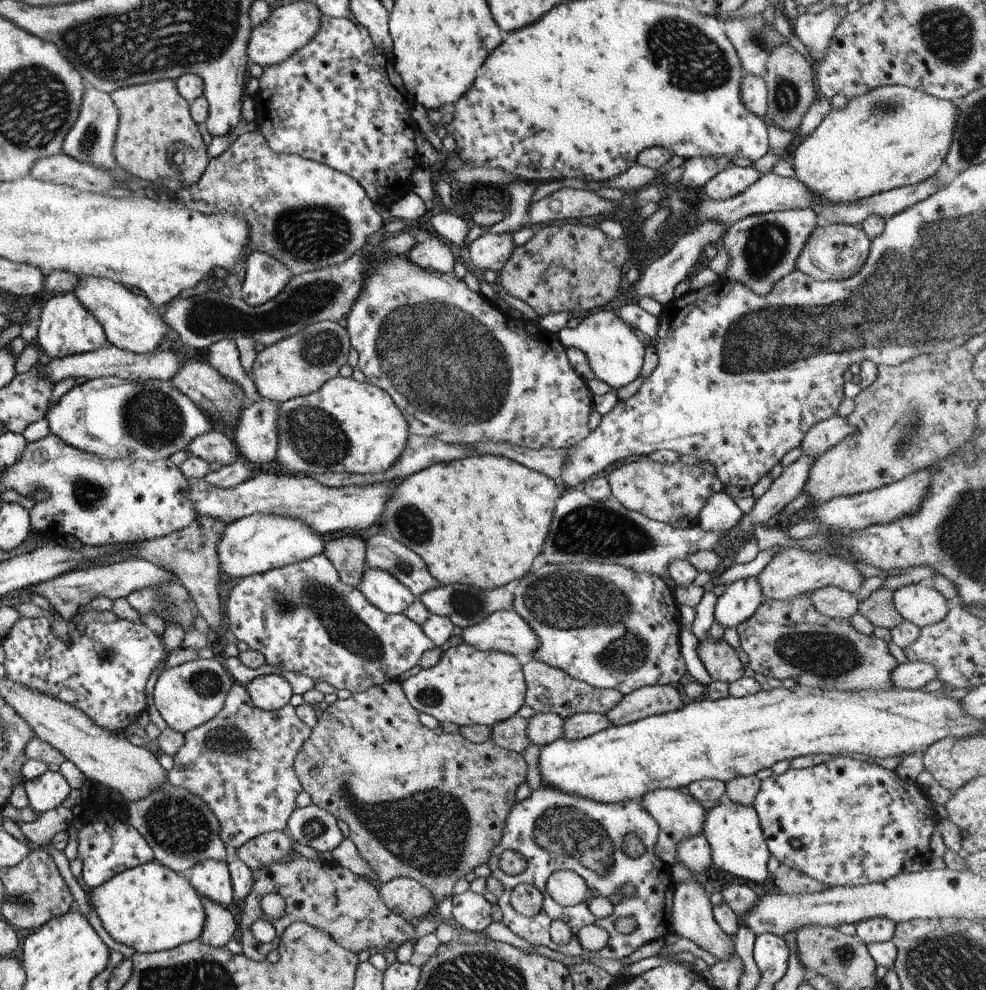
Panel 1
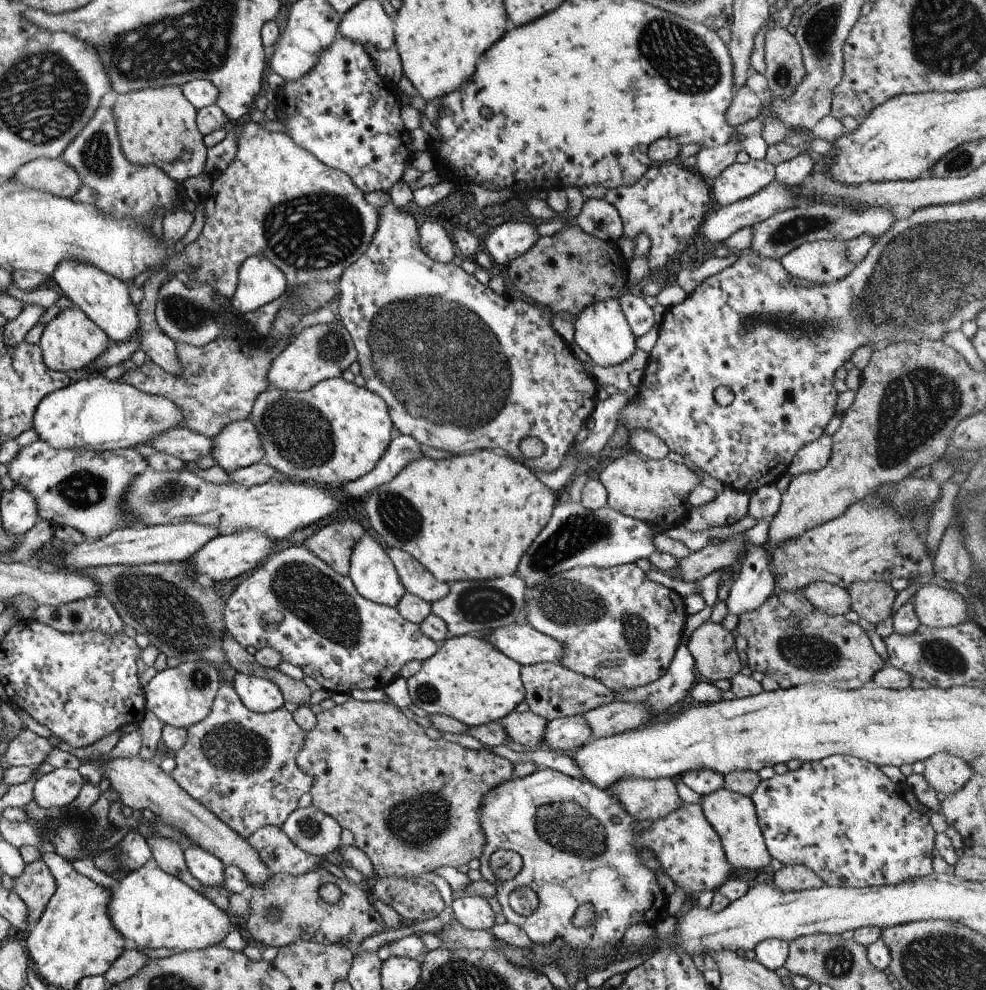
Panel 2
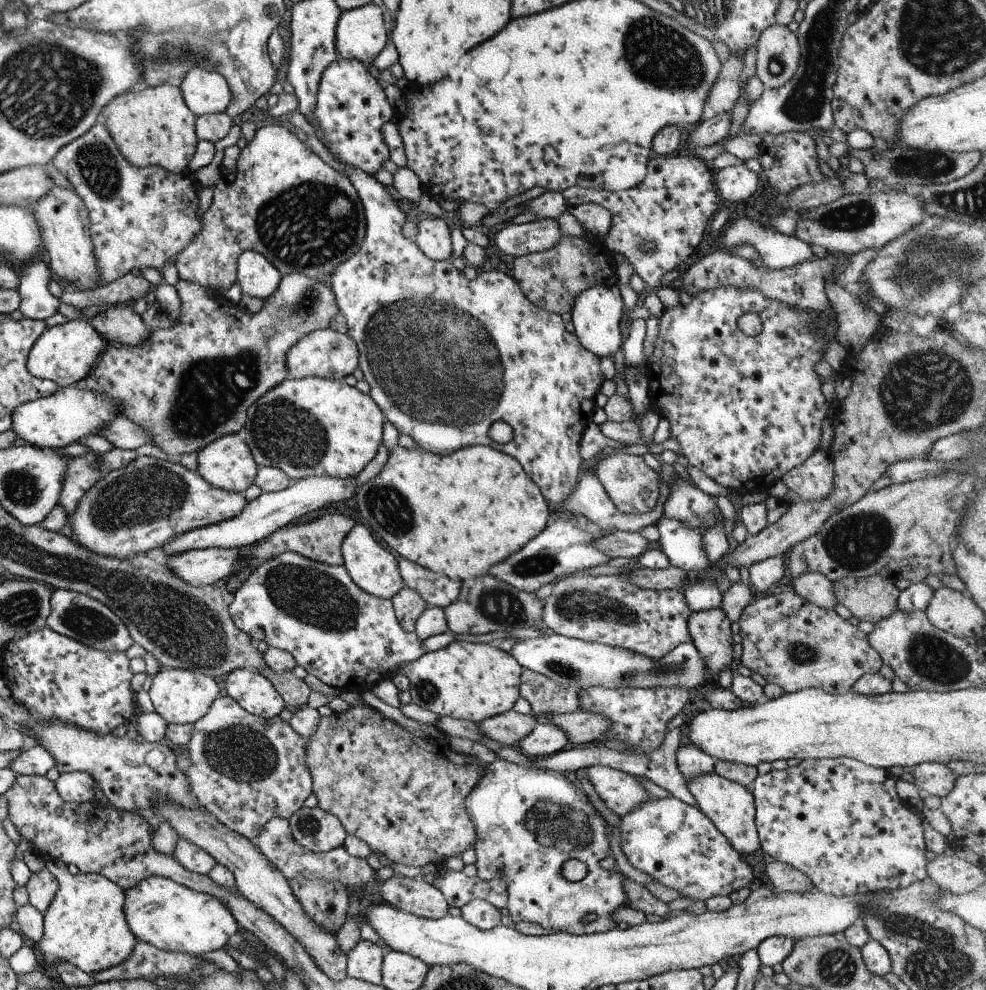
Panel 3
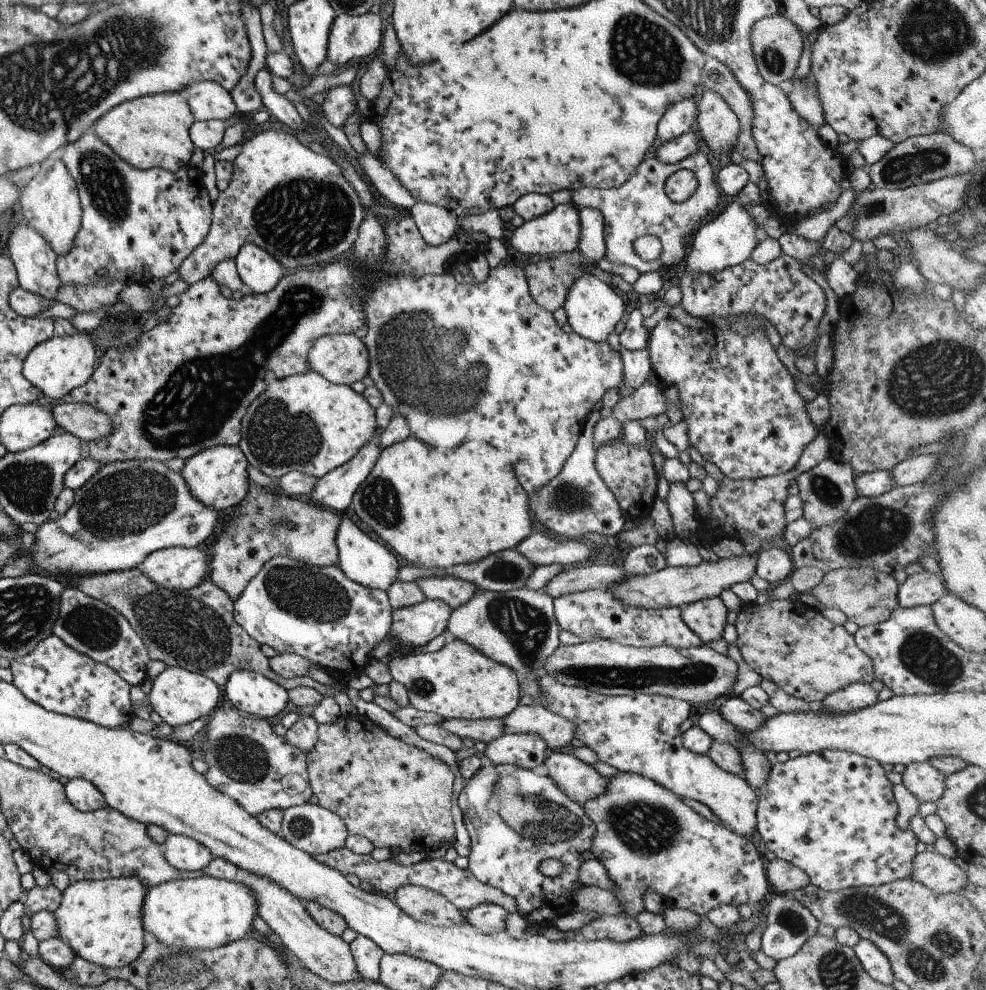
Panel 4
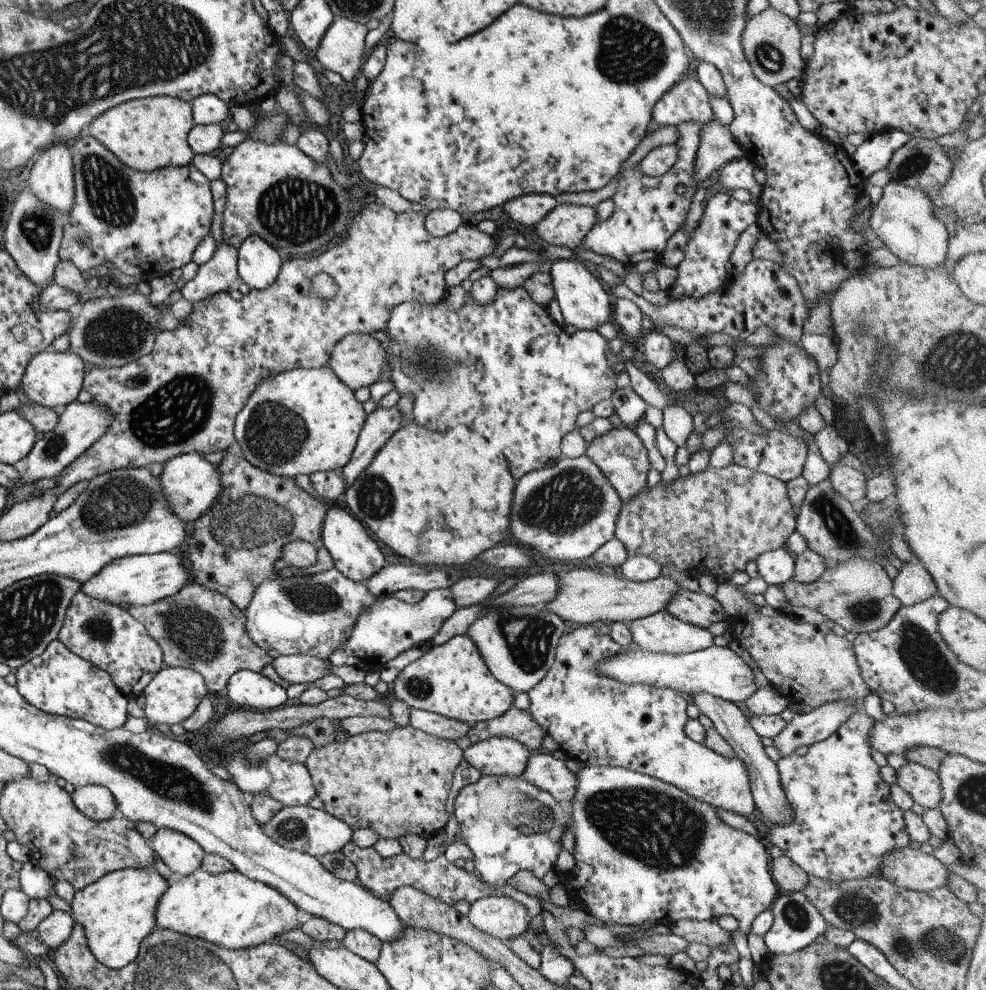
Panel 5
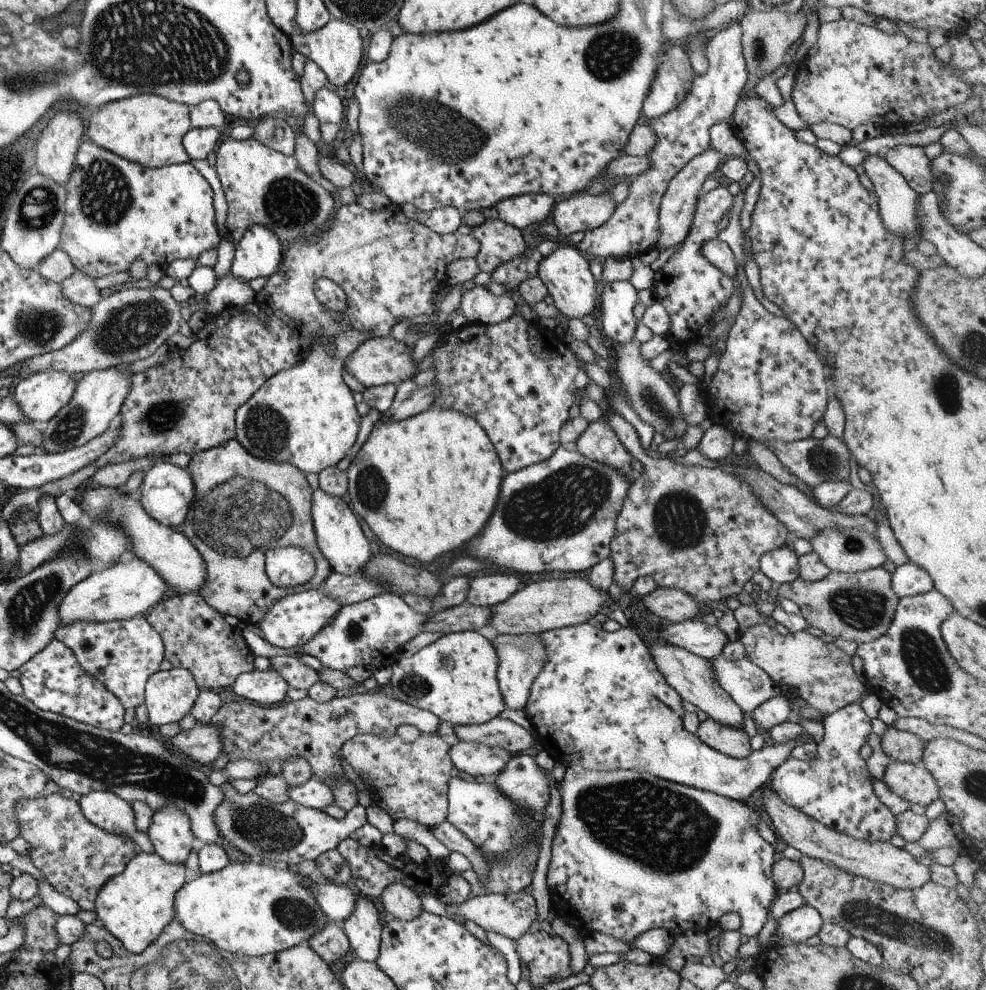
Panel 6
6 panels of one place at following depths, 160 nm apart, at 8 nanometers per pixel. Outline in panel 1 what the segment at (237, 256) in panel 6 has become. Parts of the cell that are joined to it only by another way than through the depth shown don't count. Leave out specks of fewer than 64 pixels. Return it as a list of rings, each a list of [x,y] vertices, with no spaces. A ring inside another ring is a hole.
[[[255,251],[245,256],[242,268],[241,298],[256,307],[277,296],[292,277],[289,269],[268,254]]]

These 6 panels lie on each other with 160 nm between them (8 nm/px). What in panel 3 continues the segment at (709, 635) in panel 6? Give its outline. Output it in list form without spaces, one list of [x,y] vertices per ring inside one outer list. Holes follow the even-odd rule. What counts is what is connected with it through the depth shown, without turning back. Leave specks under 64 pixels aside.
[[[578,574],[559,580],[551,588],[551,594],[543,601],[542,624],[564,637],[627,649],[636,655],[651,658],[651,660],[665,656],[679,643],[691,642],[686,630],[686,620],[690,610],[683,594],[675,589],[660,591],[640,589],[629,583],[624,576],[593,577]]]

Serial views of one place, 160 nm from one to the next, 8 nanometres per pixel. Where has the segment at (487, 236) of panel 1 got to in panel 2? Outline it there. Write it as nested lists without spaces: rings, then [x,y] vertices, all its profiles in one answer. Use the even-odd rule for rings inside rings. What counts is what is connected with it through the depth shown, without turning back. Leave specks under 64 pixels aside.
[[[504,221],[489,232],[482,244],[485,246],[485,250],[487,250],[491,262],[507,265],[510,260],[513,260],[516,256],[522,255],[526,250],[529,250],[538,238],[539,236],[534,222]]]

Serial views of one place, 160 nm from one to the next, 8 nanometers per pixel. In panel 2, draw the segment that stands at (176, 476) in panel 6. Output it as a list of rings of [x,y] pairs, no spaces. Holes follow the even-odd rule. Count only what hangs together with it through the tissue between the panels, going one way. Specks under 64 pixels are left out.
[[[248,419],[229,423],[210,441],[210,456],[214,464],[226,473],[248,467],[264,458],[258,434]]]

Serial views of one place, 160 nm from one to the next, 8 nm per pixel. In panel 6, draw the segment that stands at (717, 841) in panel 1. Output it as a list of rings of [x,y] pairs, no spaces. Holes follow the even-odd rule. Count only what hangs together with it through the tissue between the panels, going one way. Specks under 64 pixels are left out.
[[[585,621],[584,623],[543,631],[538,638],[542,641],[542,645],[544,646],[545,658],[540,666],[540,671],[534,676],[531,686],[528,688],[528,697],[523,709],[525,714],[527,714],[532,730],[535,732],[537,738],[539,738],[540,748],[547,751],[554,761],[559,761],[566,767],[578,764],[581,768],[594,771],[629,769],[637,771],[638,773],[649,773],[666,781],[695,787],[696,789],[709,791],[724,796],[725,798],[745,802],[745,799],[751,794],[751,792],[753,792],[753,790],[767,784],[773,769],[778,767],[787,757],[789,757],[789,751],[794,746],[801,745],[804,742],[811,742],[806,733],[802,732],[802,736],[797,741],[773,743],[773,746],[764,746],[762,749],[756,751],[752,750],[749,756],[742,759],[734,759],[733,757],[725,756],[724,754],[709,748],[683,726],[682,716],[685,711],[681,705],[682,698],[667,684],[667,682],[665,682],[663,676],[659,674],[645,643],[640,639],[640,636],[636,633],[636,629],[632,626],[620,627],[616,631],[607,632],[601,629],[601,627],[596,628],[596,626],[592,626]]]

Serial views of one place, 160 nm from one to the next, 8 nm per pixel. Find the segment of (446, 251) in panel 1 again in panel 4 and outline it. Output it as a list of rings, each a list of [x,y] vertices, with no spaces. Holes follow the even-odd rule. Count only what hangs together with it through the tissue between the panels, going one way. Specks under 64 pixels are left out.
[[[416,202],[408,211],[421,238],[431,246],[446,243],[458,229],[455,211]]]

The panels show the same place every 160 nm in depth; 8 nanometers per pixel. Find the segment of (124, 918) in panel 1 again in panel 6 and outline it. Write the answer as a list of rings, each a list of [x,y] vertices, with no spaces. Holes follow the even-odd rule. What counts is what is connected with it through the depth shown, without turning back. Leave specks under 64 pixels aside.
[[[258,859],[246,861],[237,861],[232,864],[227,863],[221,870],[217,872],[202,873],[195,880],[183,883],[174,896],[174,918],[185,930],[193,933],[202,940],[212,942],[217,948],[223,949],[228,953],[245,955],[248,957],[260,957],[261,955],[278,953],[282,950],[294,947],[301,940],[308,941],[316,932],[319,932],[328,922],[325,913],[320,911],[315,895],[308,889],[308,884],[302,879],[299,873],[293,871],[292,868],[282,865],[270,864]]]

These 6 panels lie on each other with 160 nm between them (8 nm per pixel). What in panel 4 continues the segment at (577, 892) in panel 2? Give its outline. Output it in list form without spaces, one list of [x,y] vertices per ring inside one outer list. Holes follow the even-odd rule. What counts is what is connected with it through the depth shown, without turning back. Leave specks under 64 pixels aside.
[[[487,763],[487,766],[483,765],[477,772],[465,781],[465,785],[459,791],[457,796],[457,806],[461,810],[462,822],[465,825],[465,830],[470,840],[470,853],[468,855],[468,871],[482,884],[486,884],[496,889],[501,890],[507,896],[510,896],[514,903],[516,904],[517,910],[529,925],[537,925],[544,928],[551,921],[554,921],[559,915],[565,913],[570,908],[570,901],[572,900],[572,894],[574,890],[581,885],[577,880],[577,869],[581,864],[581,853],[585,850],[589,850],[590,840],[592,839],[592,834],[594,833],[594,824],[587,818],[587,815],[583,812],[582,806],[573,802],[570,798],[556,786],[554,782],[547,776],[538,776],[534,774],[531,770],[522,769],[521,767],[515,765],[497,765]],[[545,858],[555,858],[559,860],[563,865],[563,869],[557,876],[545,877],[539,870],[537,870],[537,864]]]

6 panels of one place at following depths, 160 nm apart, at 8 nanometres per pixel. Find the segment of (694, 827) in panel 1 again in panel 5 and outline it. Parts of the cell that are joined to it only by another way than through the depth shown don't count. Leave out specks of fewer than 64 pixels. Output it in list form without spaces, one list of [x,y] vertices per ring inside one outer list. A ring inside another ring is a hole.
[[[531,752],[520,776],[539,790],[550,794],[556,801],[572,799],[574,774],[567,770],[563,761],[553,758],[549,752]]]

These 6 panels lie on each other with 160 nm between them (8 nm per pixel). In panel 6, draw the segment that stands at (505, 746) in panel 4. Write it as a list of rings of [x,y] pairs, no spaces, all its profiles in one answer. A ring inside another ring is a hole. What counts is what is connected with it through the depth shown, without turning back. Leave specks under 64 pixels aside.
[[[463,741],[451,745],[448,755],[455,773],[468,778],[483,776],[486,780],[500,773],[510,759],[506,750]]]

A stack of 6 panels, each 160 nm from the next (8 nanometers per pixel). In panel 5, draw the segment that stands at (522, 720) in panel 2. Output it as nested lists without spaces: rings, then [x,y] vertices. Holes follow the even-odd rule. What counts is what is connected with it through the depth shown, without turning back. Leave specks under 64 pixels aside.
[[[413,707],[408,708],[408,721],[414,729],[450,741],[461,738],[469,728],[468,724]]]

